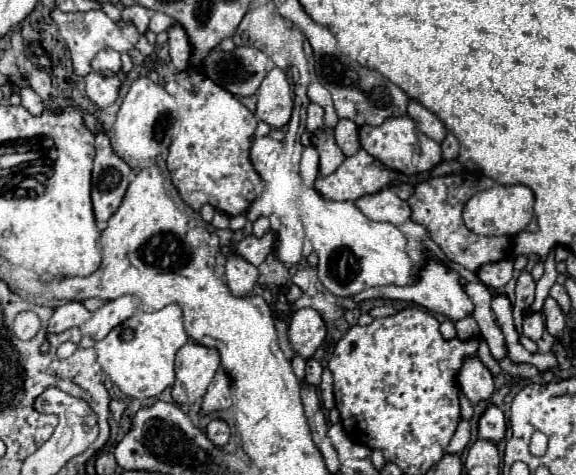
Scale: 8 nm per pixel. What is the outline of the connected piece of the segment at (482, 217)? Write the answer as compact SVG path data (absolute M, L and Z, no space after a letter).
M492 186L474 194L464 206L464 224L468 230L480 236L516 236L532 220L534 194L528 186Z

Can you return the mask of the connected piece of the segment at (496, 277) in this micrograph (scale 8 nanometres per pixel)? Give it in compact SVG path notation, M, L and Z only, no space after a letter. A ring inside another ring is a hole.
M500 260L500 262L494 262L494 264L486 264L478 270L478 278L490 286L490 288L500 288L508 282L508 260ZM506 274L506 280L504 276Z

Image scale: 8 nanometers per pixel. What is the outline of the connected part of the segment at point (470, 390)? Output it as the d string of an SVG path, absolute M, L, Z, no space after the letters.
M468 356L458 372L460 390L474 404L478 400L488 400L494 392L494 380L490 370L482 364L478 356Z

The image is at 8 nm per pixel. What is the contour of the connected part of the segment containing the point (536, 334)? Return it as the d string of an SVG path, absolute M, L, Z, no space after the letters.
M540 314L524 316L524 334L530 340L540 340L542 332L544 332L544 322L542 322L542 316Z

